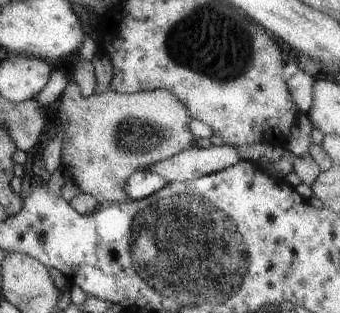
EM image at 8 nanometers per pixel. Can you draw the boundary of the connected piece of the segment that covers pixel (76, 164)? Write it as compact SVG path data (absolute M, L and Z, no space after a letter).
M68 79L57 107L64 119L59 163L70 171L69 179L80 192L92 195L97 203L124 201L122 185L134 171L194 145L188 125L193 118L170 91L152 89L120 94L109 89L82 97L76 89L76 81Z

